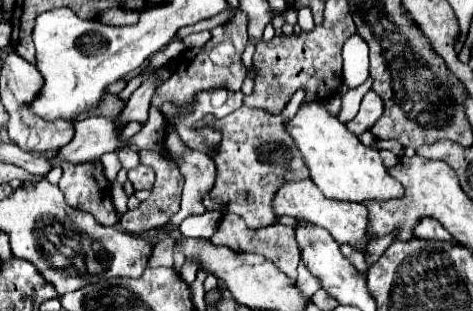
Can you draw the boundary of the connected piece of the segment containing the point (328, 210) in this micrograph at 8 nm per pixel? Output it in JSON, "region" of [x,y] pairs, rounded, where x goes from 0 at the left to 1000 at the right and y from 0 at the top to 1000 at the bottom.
{"region":[[[658,576],[649,582],[619,582],[619,588],[603,588],[590,614],[586,633],[577,646],[577,672],[590,691],[615,691],[615,698],[632,698],[645,704],[662,723],[674,723],[683,736],[691,736],[704,768],[717,788],[742,788],[746,801],[763,807],[776,820],[776,781],[789,768],[789,749],[780,743],[780,678],[772,659],[759,653],[725,653],[725,646],[704,646],[691,640],[666,595]]]}

